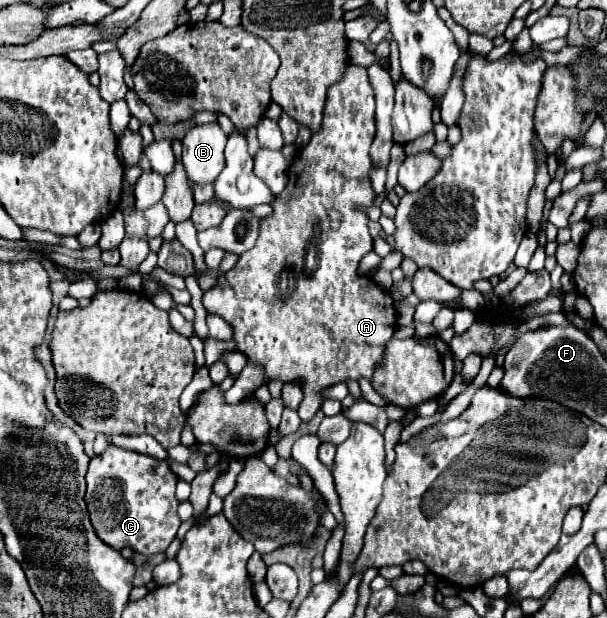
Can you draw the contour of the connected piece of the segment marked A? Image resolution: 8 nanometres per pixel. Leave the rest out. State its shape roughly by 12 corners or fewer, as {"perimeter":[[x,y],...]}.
{"perimeter":[[350,63],[202,297],[268,381],[370,379],[374,93]]}

